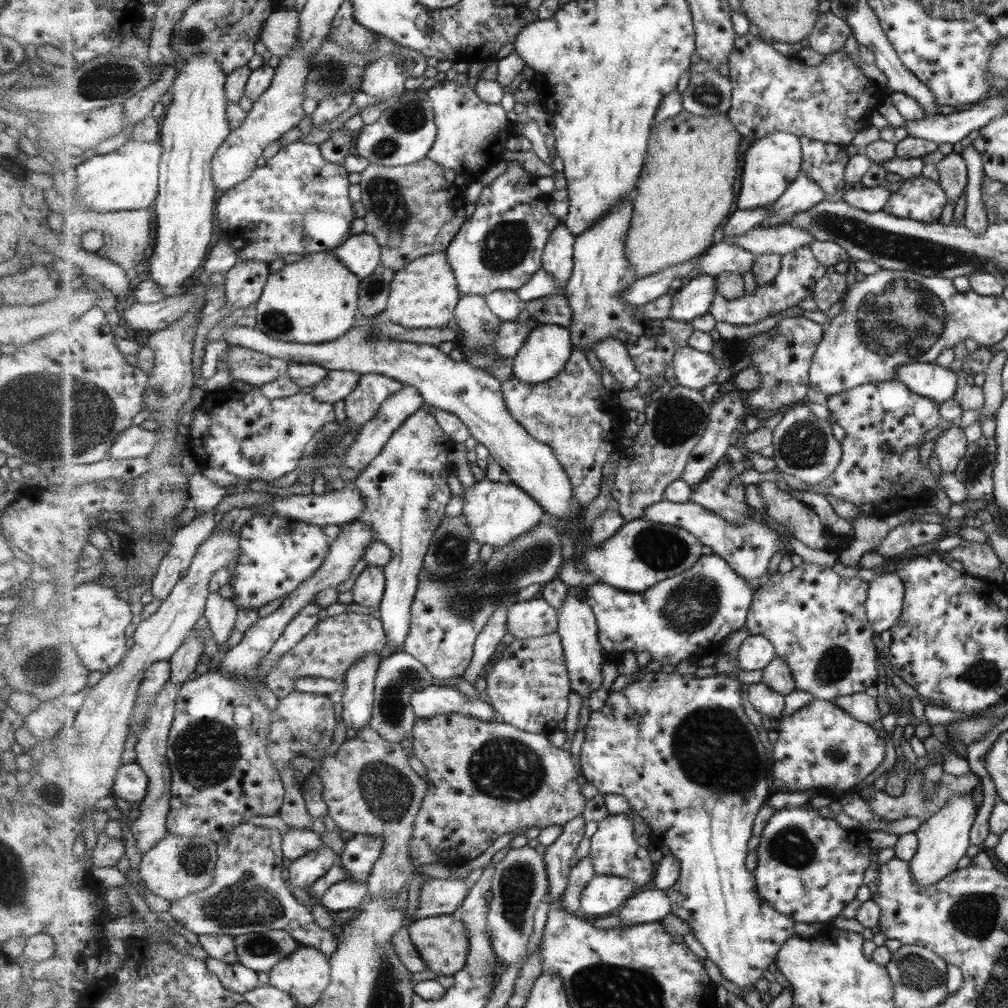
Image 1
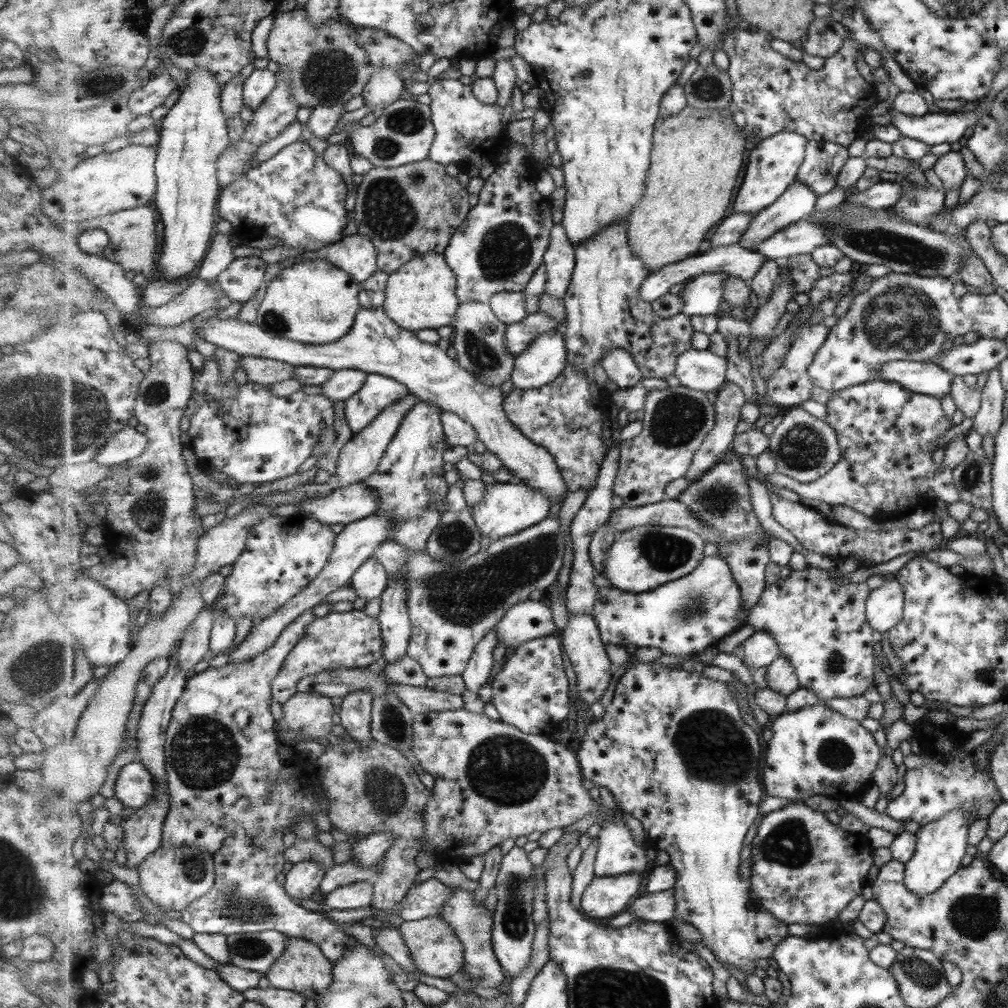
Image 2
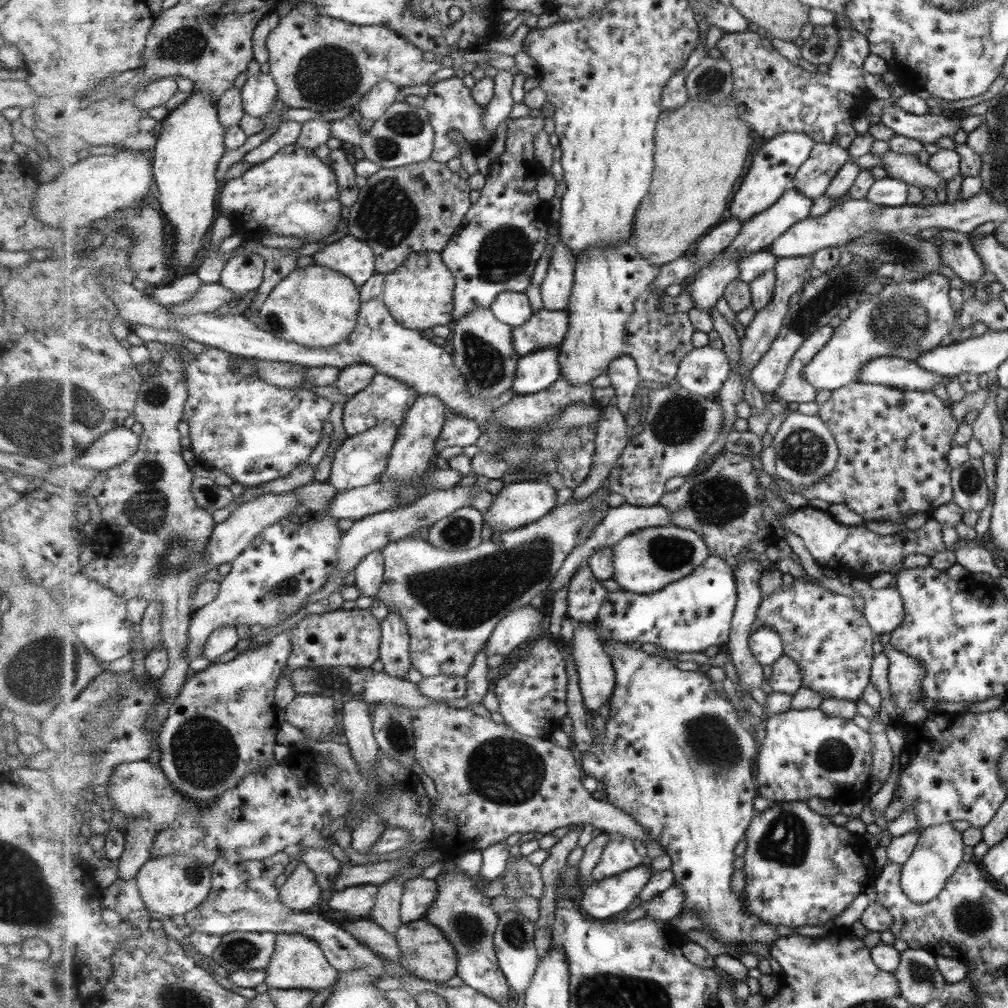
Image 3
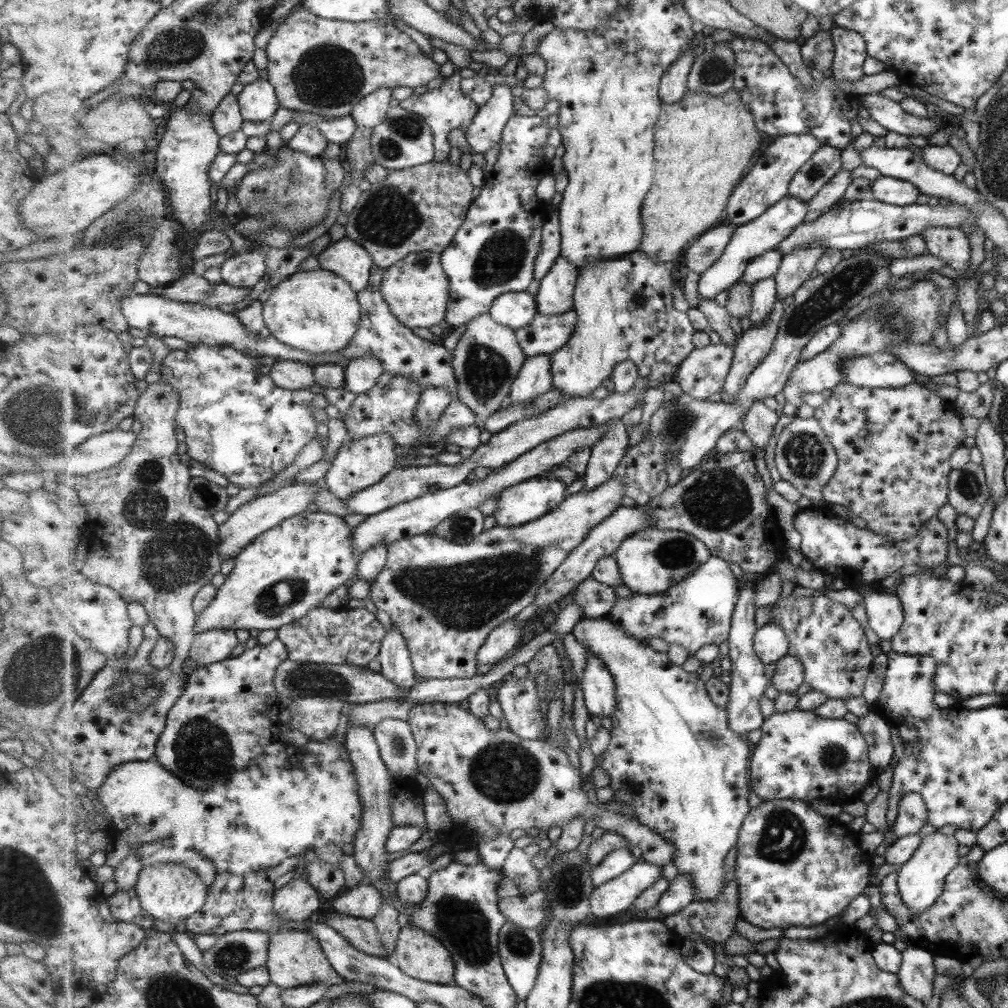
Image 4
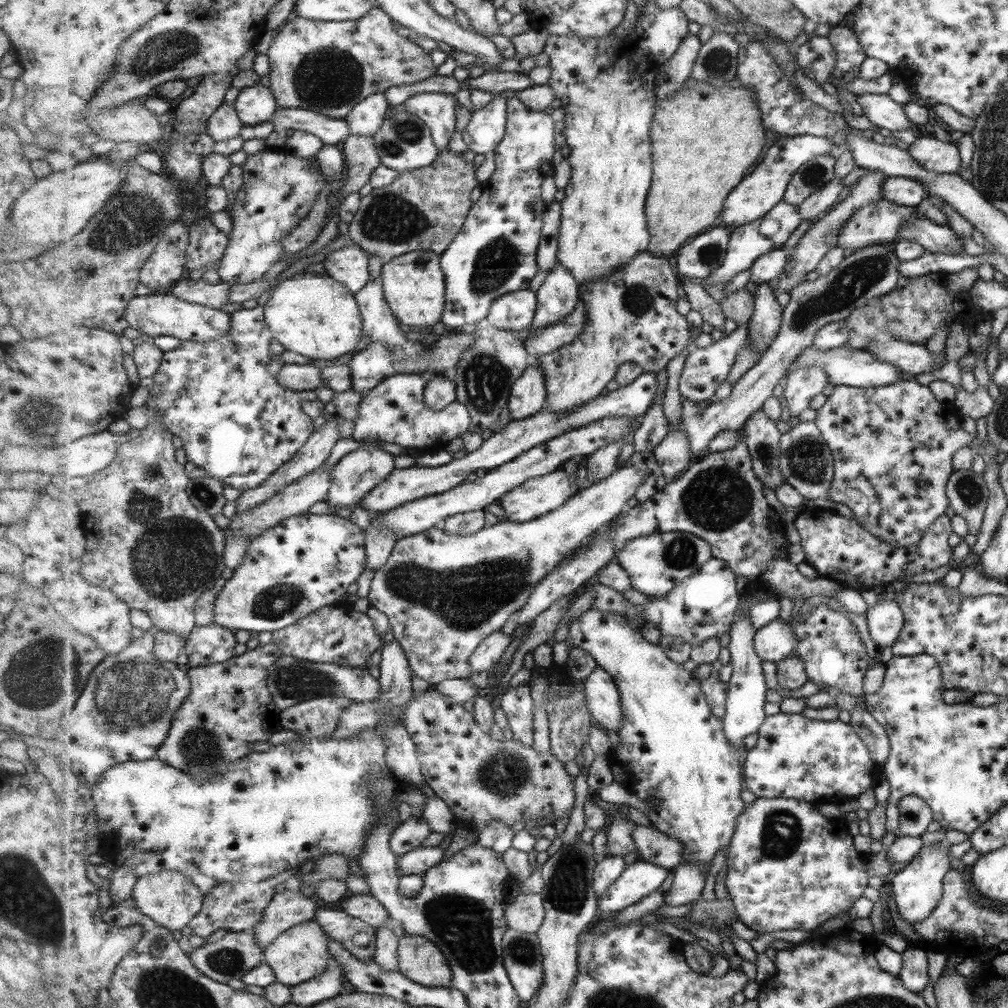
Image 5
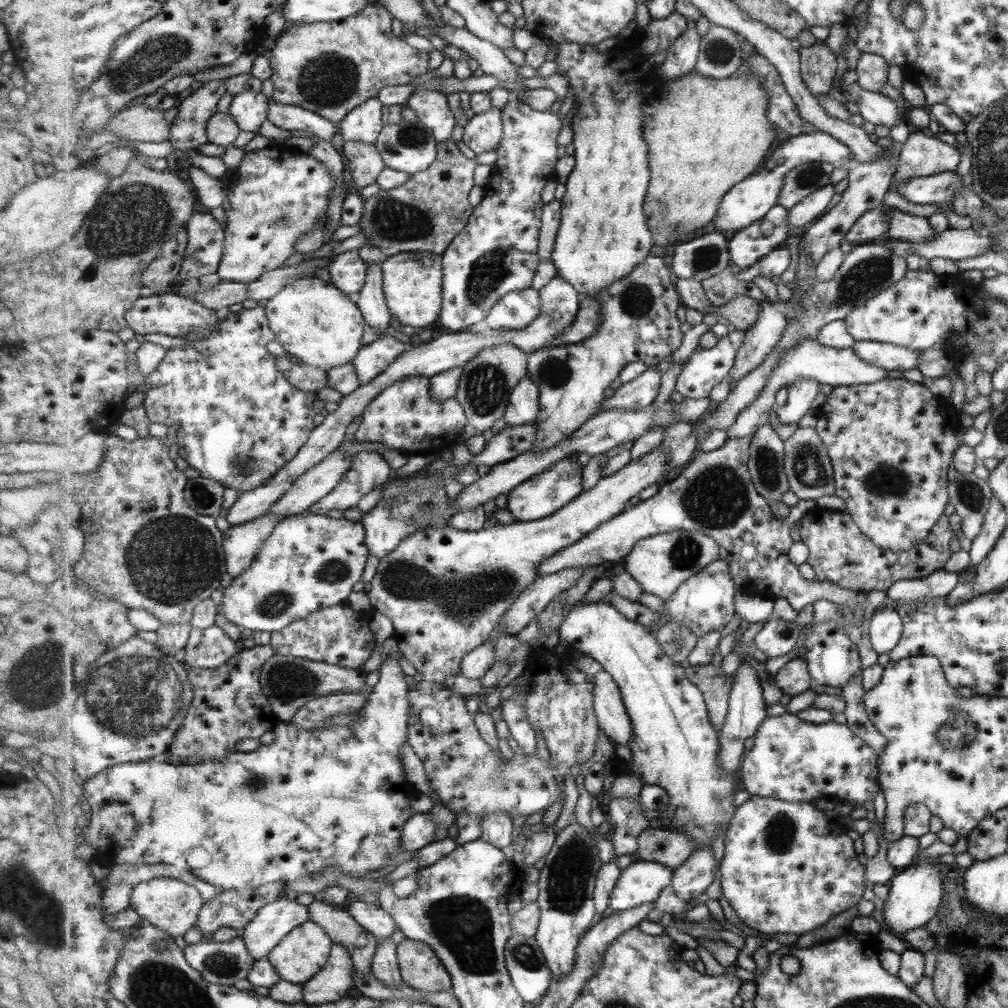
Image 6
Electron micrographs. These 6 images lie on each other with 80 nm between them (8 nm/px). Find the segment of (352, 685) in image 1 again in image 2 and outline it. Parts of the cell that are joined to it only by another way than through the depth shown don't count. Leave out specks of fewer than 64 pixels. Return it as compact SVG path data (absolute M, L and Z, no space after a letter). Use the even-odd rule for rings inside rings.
M370 690L352 692L339 706L341 724L355 742L372 744L372 710L374 696Z

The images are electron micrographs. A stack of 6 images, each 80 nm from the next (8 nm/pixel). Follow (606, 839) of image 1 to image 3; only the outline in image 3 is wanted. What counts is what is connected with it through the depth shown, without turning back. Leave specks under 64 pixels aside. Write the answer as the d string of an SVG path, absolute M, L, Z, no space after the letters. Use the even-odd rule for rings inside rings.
M611 834L612 841L606 846L605 852L601 857L601 862L595 867L591 878L596 881L611 878L636 866L648 863L647 857L641 857L635 850L633 841L622 834Z

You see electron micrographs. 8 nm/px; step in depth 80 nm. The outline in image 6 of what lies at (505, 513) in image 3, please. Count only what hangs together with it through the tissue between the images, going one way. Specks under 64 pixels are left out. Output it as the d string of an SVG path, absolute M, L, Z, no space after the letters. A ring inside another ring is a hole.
M565 458L551 465L545 472L540 472L527 482L514 487L502 504L516 521L532 522L558 513L559 510L574 502L583 490L585 490L583 488L583 466L578 461L573 462Z

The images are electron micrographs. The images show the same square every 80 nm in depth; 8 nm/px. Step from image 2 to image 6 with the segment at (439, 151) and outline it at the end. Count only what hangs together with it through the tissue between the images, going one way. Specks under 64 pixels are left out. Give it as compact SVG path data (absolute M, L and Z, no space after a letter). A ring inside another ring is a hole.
M415 90L408 102L408 111L434 130L433 134L438 143L449 141L457 126L447 96L435 90Z

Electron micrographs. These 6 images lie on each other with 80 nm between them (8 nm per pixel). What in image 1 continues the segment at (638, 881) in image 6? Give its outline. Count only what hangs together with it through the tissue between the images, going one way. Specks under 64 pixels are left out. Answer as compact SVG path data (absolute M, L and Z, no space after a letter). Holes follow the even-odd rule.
M595 874L583 891L580 913L587 918L616 914L633 897L635 888L631 879Z

